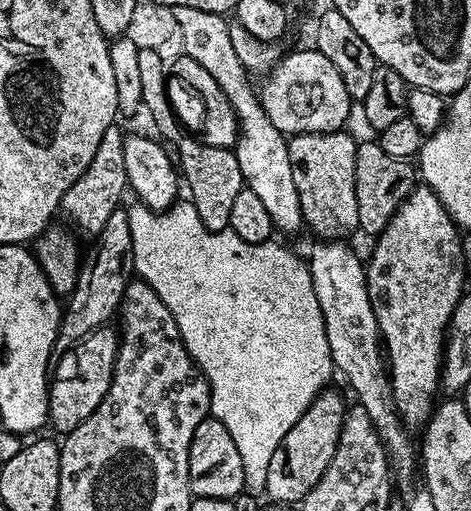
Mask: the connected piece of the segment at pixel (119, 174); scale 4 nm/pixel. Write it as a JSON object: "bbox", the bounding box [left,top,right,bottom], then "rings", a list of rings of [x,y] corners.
{"bbox":[61,126,128,238],"rings":[[[119,126],[105,130],[105,134],[101,134],[101,142],[98,143],[97,152],[93,154],[93,160],[89,162],[85,174],[81,174],[81,178],[77,178],[77,182],[73,182],[73,186],[65,190],[61,212],[75,223],[76,233],[84,232],[88,238],[98,236],[105,222],[109,222],[109,214],[113,214],[120,207],[119,199],[122,198],[123,192],[128,191],[122,149],[124,135],[124,129],[119,129]]]}

